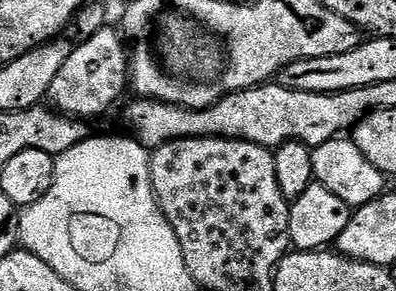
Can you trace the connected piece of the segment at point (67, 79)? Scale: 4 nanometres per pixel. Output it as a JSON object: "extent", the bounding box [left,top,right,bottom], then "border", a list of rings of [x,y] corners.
{"extent":[47,26,129,118],"border":[[[105,26],[101,30],[97,30],[97,34],[88,36],[82,42],[79,42],[83,44],[76,43],[72,47],[69,58],[65,58],[65,66],[61,66],[61,71],[57,73],[57,78],[53,78],[53,86],[49,86],[47,91],[47,100],[56,113],[72,118],[95,116],[98,112],[109,111],[122,98],[123,91],[128,91],[129,48],[125,43],[124,37],[116,29],[115,32],[111,29],[111,26]]]}

